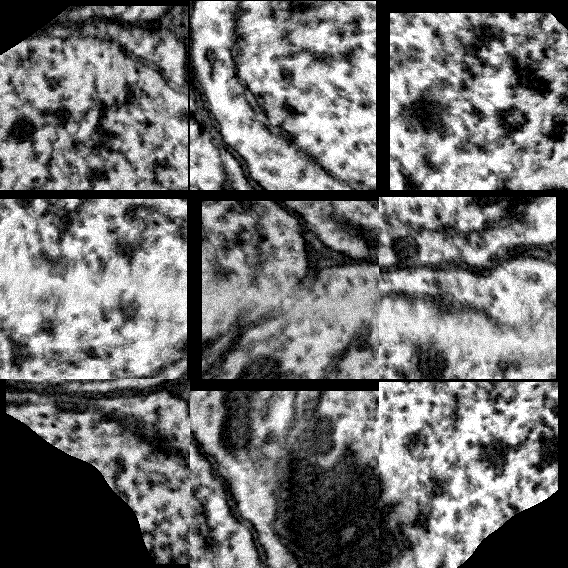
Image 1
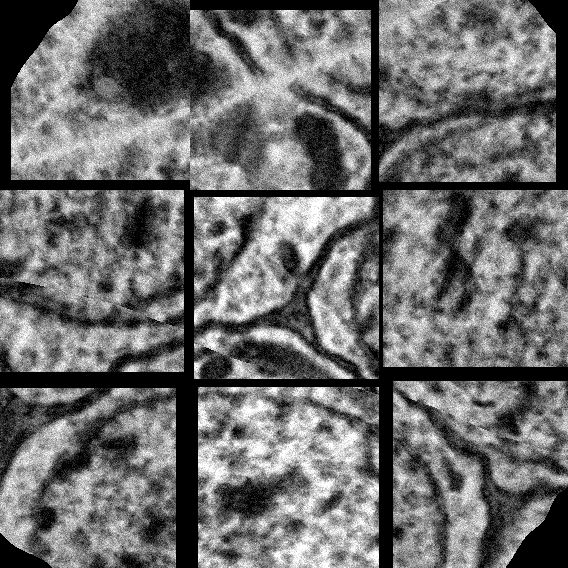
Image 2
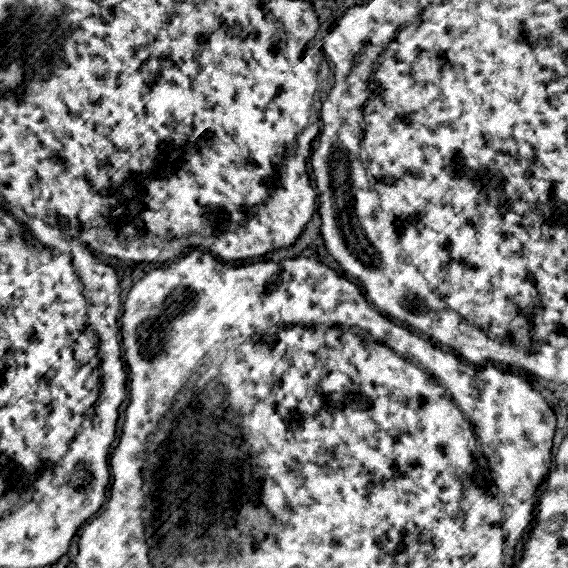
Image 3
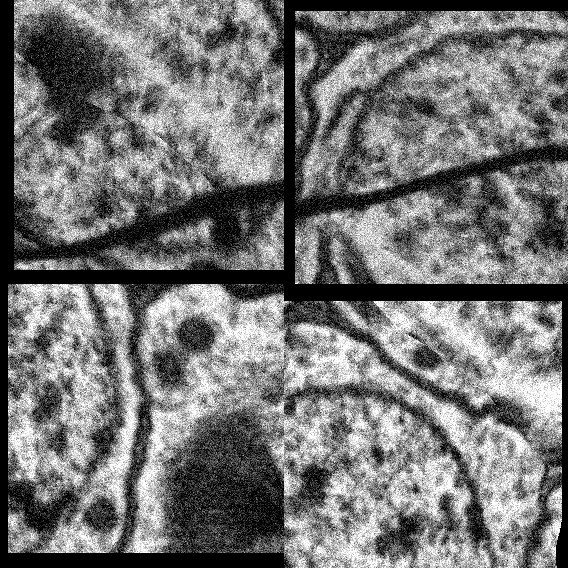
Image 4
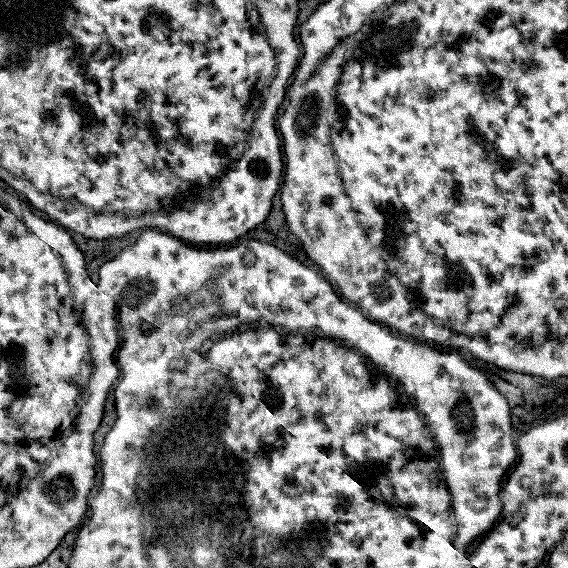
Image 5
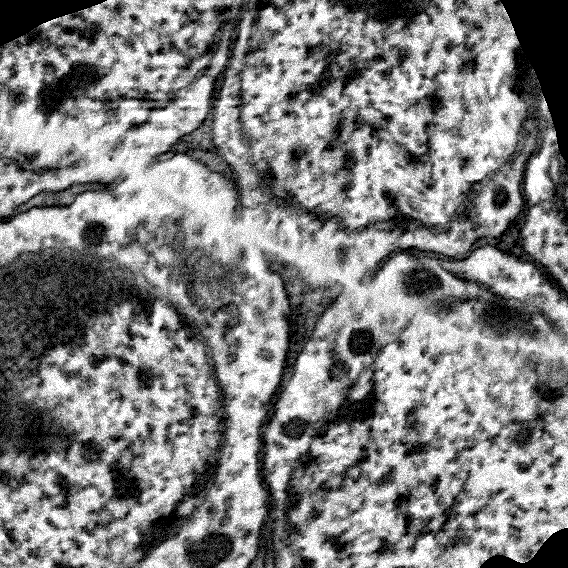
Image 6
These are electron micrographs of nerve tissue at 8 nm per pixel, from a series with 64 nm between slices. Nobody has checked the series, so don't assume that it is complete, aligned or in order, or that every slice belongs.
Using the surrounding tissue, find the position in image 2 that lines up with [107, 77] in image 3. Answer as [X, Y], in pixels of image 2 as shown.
[549, 275]

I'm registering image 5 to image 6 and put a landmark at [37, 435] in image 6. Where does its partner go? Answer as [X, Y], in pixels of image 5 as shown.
[313, 545]

